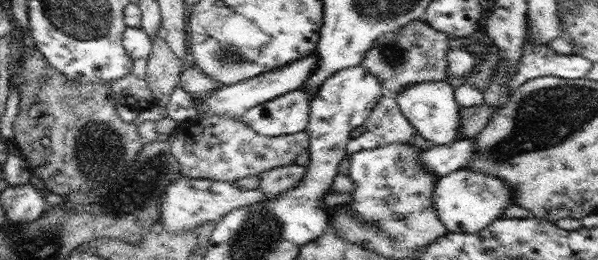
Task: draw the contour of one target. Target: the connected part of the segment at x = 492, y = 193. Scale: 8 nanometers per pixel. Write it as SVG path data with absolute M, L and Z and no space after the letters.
M464 168L438 179L433 204L447 232L475 234L489 227L495 219L503 218L505 209L514 204L513 190L499 177Z

